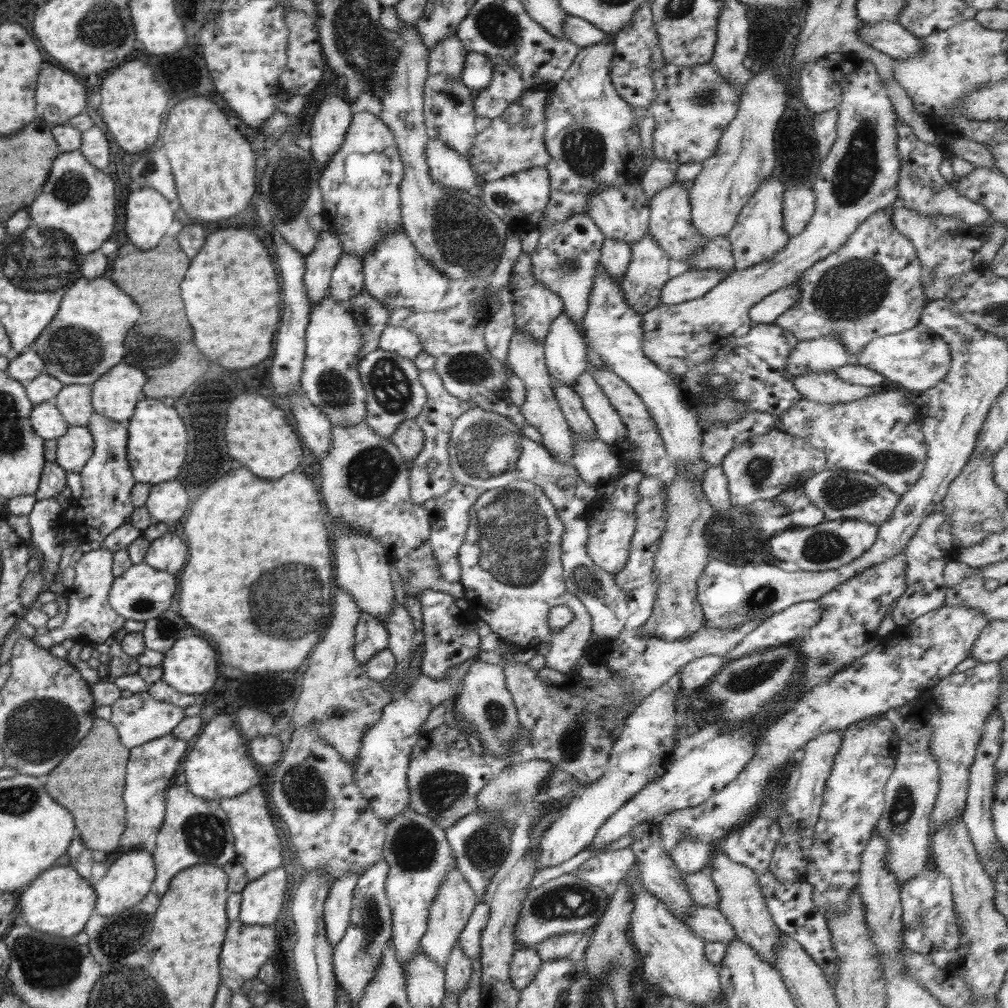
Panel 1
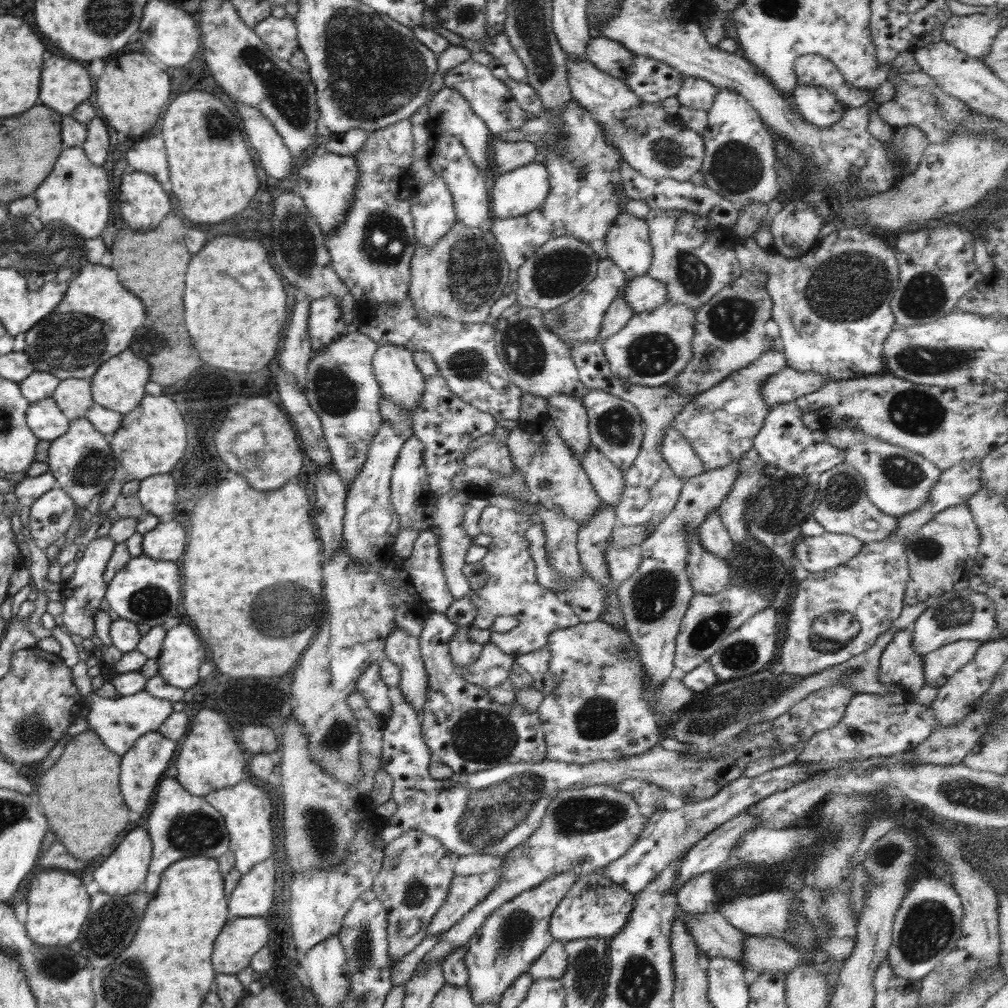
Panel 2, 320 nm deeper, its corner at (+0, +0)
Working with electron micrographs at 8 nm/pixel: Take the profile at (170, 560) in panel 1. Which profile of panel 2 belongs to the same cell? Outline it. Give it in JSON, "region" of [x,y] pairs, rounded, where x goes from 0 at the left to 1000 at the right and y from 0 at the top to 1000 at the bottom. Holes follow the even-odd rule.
{"region":[[[172,514],[161,515],[149,528],[142,530],[142,550],[157,556],[175,558],[185,542],[185,530]]]}

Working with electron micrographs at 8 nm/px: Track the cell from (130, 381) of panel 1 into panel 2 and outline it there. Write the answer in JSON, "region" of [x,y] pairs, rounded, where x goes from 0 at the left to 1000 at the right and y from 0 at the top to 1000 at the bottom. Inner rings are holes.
{"region":[[[123,347],[117,353],[109,355],[99,362],[93,374],[90,376],[90,390],[94,401],[103,403],[120,412],[134,407],[139,398],[146,391],[144,383],[149,378],[149,362],[141,355],[137,355],[131,347]]]}

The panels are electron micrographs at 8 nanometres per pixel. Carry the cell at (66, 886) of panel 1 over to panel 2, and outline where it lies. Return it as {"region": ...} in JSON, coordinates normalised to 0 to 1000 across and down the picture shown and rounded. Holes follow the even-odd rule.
{"region":[[[40,865],[30,875],[25,920],[28,929],[42,938],[67,938],[77,931],[89,903],[89,890],[77,869],[63,865]]]}

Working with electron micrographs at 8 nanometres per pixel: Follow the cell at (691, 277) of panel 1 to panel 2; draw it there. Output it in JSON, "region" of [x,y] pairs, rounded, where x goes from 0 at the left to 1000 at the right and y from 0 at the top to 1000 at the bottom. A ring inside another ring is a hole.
{"region":[[[642,272],[622,278],[616,292],[630,312],[647,308],[662,300],[661,283]]]}

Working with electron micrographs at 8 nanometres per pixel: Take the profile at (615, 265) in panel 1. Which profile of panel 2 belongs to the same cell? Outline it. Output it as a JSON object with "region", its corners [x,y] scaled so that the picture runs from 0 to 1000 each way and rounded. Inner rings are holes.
{"region":[[[604,255],[595,257],[590,275],[573,294],[550,308],[539,309],[538,317],[541,324],[553,331],[556,338],[560,338],[563,343],[567,338],[589,338],[594,333],[600,310],[622,278],[619,270],[609,262],[608,258]]]}

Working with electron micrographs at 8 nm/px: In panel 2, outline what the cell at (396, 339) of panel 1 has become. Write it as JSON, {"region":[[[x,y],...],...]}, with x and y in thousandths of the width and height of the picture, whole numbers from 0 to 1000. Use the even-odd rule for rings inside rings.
{"region":[[[388,340],[376,342],[369,366],[378,392],[410,411],[418,398],[422,375],[411,360],[410,349]]]}

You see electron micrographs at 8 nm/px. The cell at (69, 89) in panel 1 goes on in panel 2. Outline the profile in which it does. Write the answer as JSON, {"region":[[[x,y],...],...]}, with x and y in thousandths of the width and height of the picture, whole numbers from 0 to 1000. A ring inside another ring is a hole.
{"region":[[[52,56],[42,65],[40,101],[50,105],[58,113],[67,114],[79,103],[89,97],[91,79],[87,71],[65,58]]]}

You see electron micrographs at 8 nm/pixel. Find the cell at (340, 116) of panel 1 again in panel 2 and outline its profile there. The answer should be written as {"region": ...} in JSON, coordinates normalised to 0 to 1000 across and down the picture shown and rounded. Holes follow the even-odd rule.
{"region":[[[327,151],[319,154],[308,154],[307,157],[296,169],[296,188],[294,189],[300,195],[306,210],[311,212],[318,231],[326,232],[336,224],[336,220],[342,215],[342,210],[346,207],[351,189],[354,188],[352,185],[354,185],[357,171],[354,161],[349,155],[341,156]]]}

